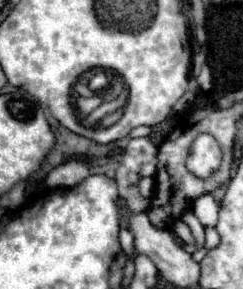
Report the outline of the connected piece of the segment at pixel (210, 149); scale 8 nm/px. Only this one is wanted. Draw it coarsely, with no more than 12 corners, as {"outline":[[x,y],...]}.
{"outline":[[198,136],[188,170],[208,178],[220,166],[220,146],[212,136]]}

